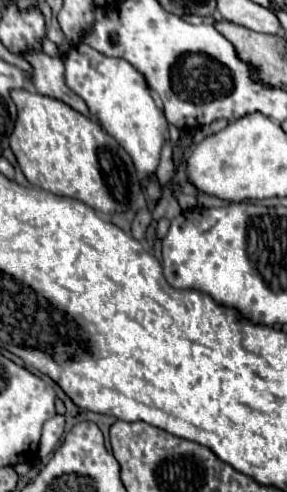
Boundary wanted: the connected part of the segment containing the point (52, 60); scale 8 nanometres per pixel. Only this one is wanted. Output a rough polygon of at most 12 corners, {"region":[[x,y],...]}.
{"region":[[23,51],[37,93],[61,99],[89,115],[85,101],[65,85],[59,57]]}

